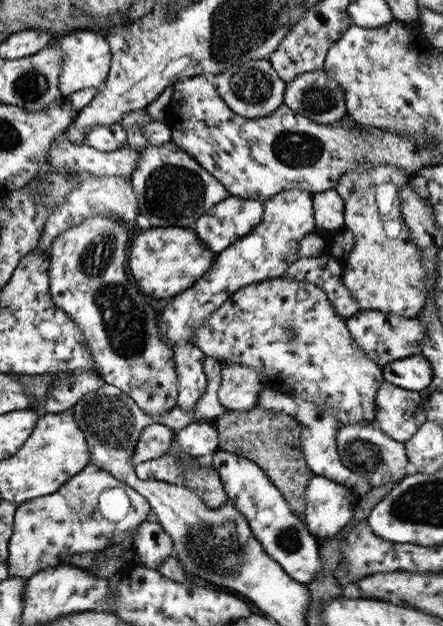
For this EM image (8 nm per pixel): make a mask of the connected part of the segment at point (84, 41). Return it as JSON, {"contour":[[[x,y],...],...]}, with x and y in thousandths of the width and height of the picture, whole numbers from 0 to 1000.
{"contour":[[[190,46],[153,58],[142,58],[135,69],[142,89],[135,120],[135,147],[158,153],[178,144],[230,141],[253,102],[253,81],[239,56],[217,48]]]}

